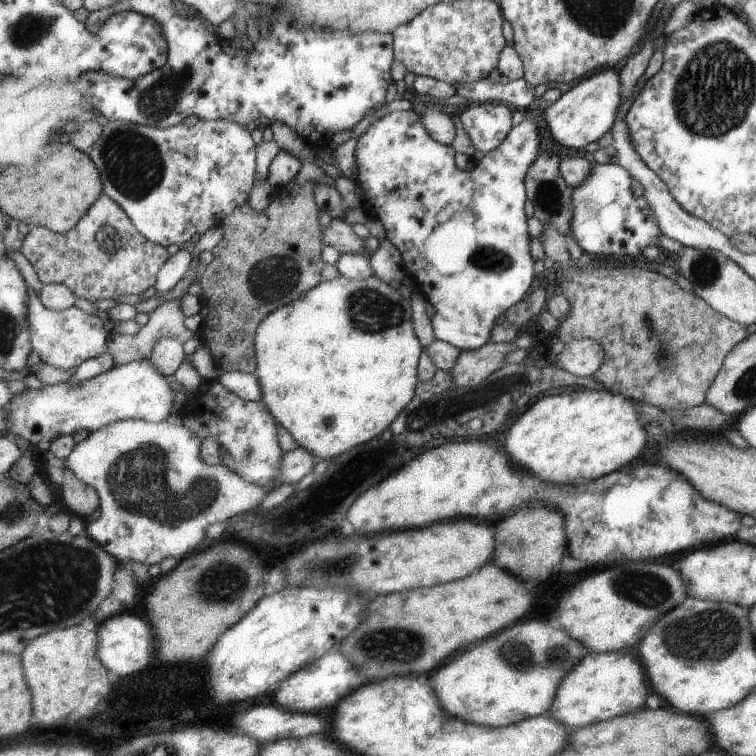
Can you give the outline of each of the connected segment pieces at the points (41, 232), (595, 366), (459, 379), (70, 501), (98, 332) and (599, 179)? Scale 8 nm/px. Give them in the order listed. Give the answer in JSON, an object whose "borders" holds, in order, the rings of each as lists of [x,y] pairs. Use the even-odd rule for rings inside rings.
{"borders":[[[[103,194],[85,218],[66,233],[34,227],[24,239],[22,252],[34,264],[40,280],[45,284],[62,284],[70,288],[74,296],[90,301],[124,294],[142,295],[157,283],[157,276],[170,254],[166,247],[146,238],[116,201]]],[[[580,338],[564,344],[564,348],[556,356],[556,364],[576,377],[588,377],[602,367],[605,356],[604,346],[596,340]]],[[[490,342],[473,351],[461,351],[454,366],[448,370],[448,374],[452,376],[458,388],[474,387],[486,380],[496,370],[503,368],[506,355],[511,350],[508,342]]],[[[70,468],[64,470],[64,482],[58,487],[60,501],[66,505],[67,511],[87,521],[90,514],[98,508],[98,494],[94,488],[78,481]]],[[[30,287],[30,328],[32,328],[32,344],[33,351],[36,351],[41,358],[41,362],[45,365],[54,366],[54,368],[62,368],[68,370],[70,368],[77,368],[80,364],[85,363],[86,360],[100,356],[108,351],[106,339],[109,337],[109,331],[106,330],[106,321],[94,314],[87,314],[83,310],[70,306],[66,310],[55,310],[47,308],[42,301],[41,293],[36,288]]],[[[594,164],[592,172],[572,192],[572,220],[568,236],[576,240],[583,252],[598,256],[638,256],[646,246],[660,246],[660,226],[649,202],[636,198],[630,190],[632,174],[615,164]]]]}

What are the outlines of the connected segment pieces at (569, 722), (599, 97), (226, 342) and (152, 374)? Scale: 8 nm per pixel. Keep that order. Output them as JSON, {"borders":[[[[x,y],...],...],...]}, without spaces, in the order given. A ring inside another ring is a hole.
{"borders":[[[[619,651],[591,653],[562,681],[556,699],[545,714],[568,728],[589,727],[604,720],[629,714],[644,705],[648,694],[642,664]]],[[[614,68],[596,72],[562,94],[551,106],[543,108],[546,126],[555,144],[574,150],[585,148],[612,129],[616,110],[622,105],[621,100],[621,74]]],[[[288,182],[282,188],[274,188],[270,192],[270,206],[262,212],[254,210],[250,204],[238,206],[222,221],[223,234],[220,243],[211,251],[213,263],[208,264],[206,272],[198,283],[202,286],[201,297],[208,316],[204,318],[208,328],[208,338],[201,342],[210,347],[215,365],[222,371],[240,371],[255,373],[256,366],[256,333],[257,328],[279,307],[293,303],[301,295],[306,295],[312,288],[321,284],[325,268],[321,260],[324,240],[318,213],[320,208],[313,198],[314,183],[306,182],[298,186],[296,182]]],[[[149,359],[134,360],[123,366],[114,366],[107,372],[76,386],[62,383],[46,386],[41,390],[27,390],[5,408],[10,410],[8,431],[30,441],[34,450],[49,444],[50,439],[72,435],[76,430],[98,431],[118,420],[165,421],[171,414],[176,391],[172,389],[172,376],[166,376]]]]}

